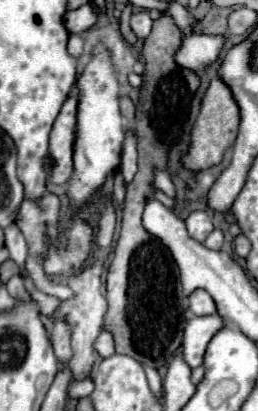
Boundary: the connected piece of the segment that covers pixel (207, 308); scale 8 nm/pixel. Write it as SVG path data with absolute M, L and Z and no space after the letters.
M202 290L192 292L190 298L188 298L188 302L190 302L190 310L192 310L194 314L198 314L198 316L216 314L216 304L214 304L212 296L206 294L206 292L202 292Z

